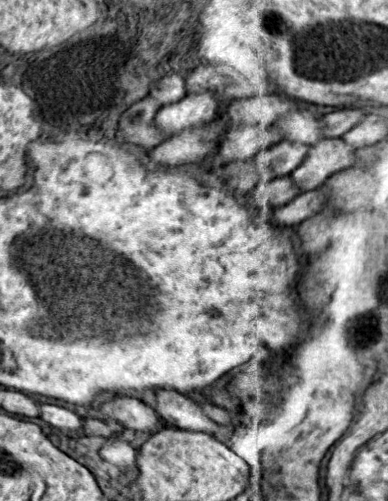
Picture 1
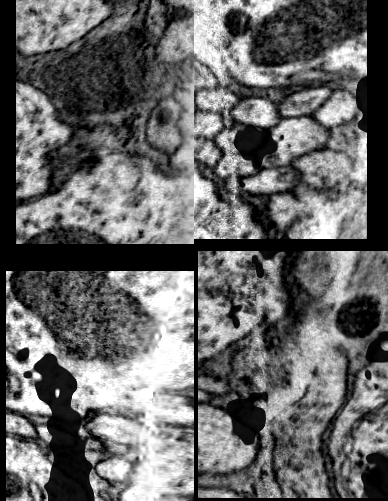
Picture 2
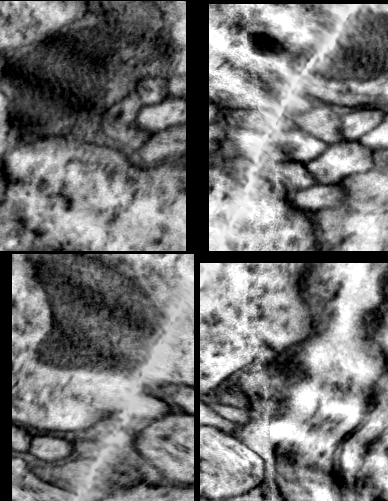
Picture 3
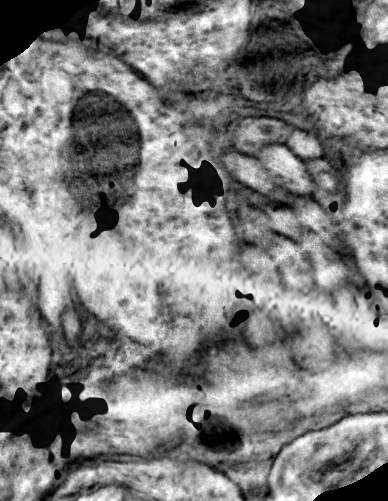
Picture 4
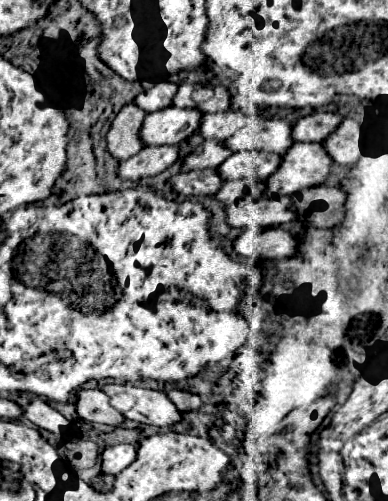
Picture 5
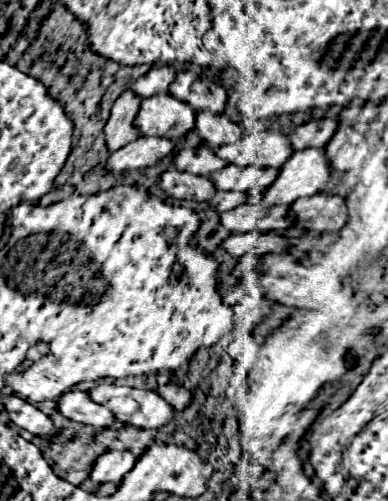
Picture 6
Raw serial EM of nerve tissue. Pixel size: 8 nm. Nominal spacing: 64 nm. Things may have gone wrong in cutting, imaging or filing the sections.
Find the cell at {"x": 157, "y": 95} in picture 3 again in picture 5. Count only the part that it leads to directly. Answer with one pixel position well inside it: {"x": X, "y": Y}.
{"x": 160, "y": 97}

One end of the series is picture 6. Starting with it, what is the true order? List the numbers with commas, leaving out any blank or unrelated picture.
6, 5, 4, 2, 1, 3

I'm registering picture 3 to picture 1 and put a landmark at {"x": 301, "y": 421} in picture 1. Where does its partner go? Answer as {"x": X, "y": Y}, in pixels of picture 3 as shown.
{"x": 311, "y": 415}

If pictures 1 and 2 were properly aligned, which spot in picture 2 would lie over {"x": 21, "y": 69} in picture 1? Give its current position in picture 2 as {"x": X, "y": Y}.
{"x": 37, "y": 74}

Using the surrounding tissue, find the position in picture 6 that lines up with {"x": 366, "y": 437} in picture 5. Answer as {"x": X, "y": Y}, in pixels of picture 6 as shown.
{"x": 368, "y": 436}

